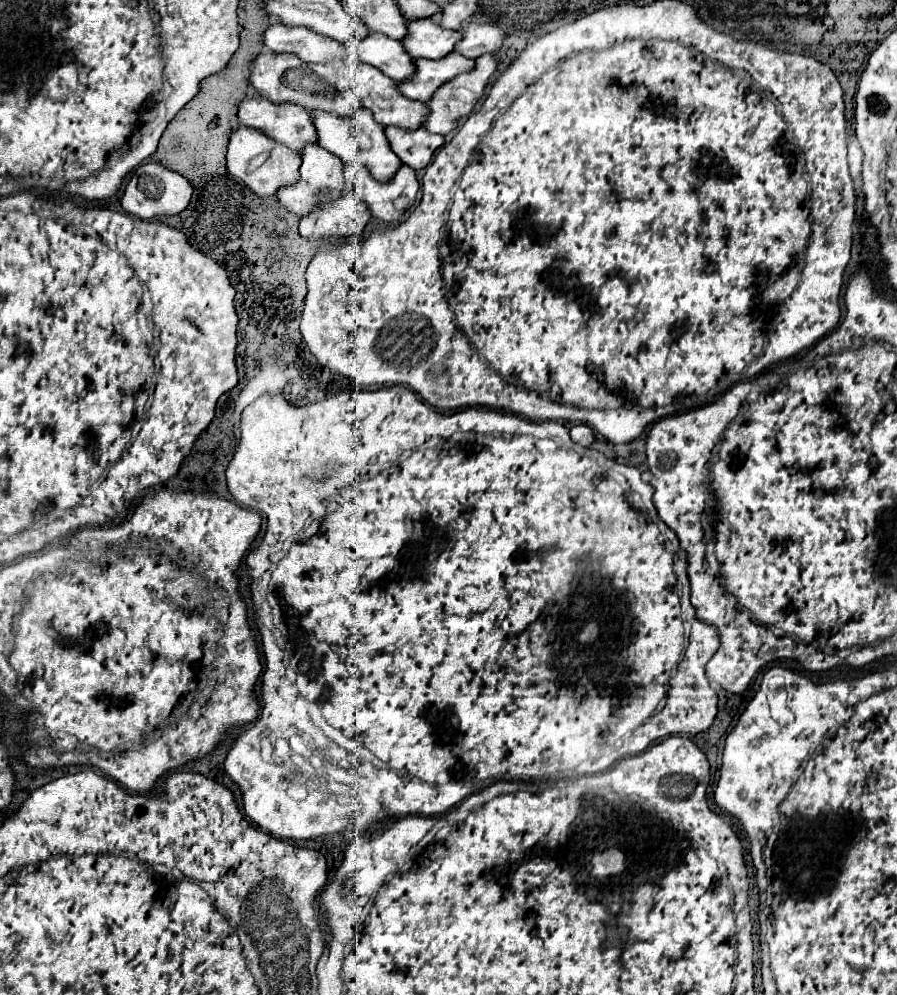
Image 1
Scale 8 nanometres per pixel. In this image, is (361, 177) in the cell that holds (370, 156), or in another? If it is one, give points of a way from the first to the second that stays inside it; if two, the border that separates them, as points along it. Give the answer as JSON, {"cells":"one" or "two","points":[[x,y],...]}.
{"cells":"two","points":[[345,164],[366,166],[375,178],[386,182],[392,180],[394,173],[396,173],[401,163]]}

